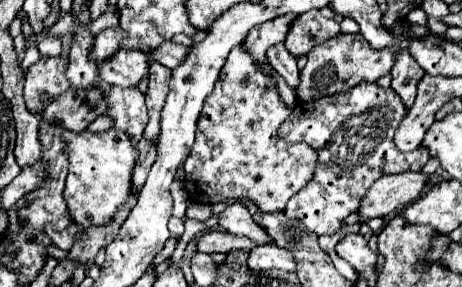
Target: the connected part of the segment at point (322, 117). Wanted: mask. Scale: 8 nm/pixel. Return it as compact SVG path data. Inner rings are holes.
M361 81L349 91L343 91L339 95L321 97L311 103L297 103L287 121L279 127L279 137L285 141L303 141L309 143L317 153L317 169L315 177L299 191L285 207L285 215L289 219L301 221L309 231L317 235L333 235L345 227L345 219L359 211L359 203L363 201L363 193L383 175L387 173L403 173L403 171L421 171L429 159L427 149L423 145L411 153L403 153L395 145L395 129L399 127L399 121L403 121L403 115L407 113L407 107L403 105L401 97L391 87L381 87L377 83Z

